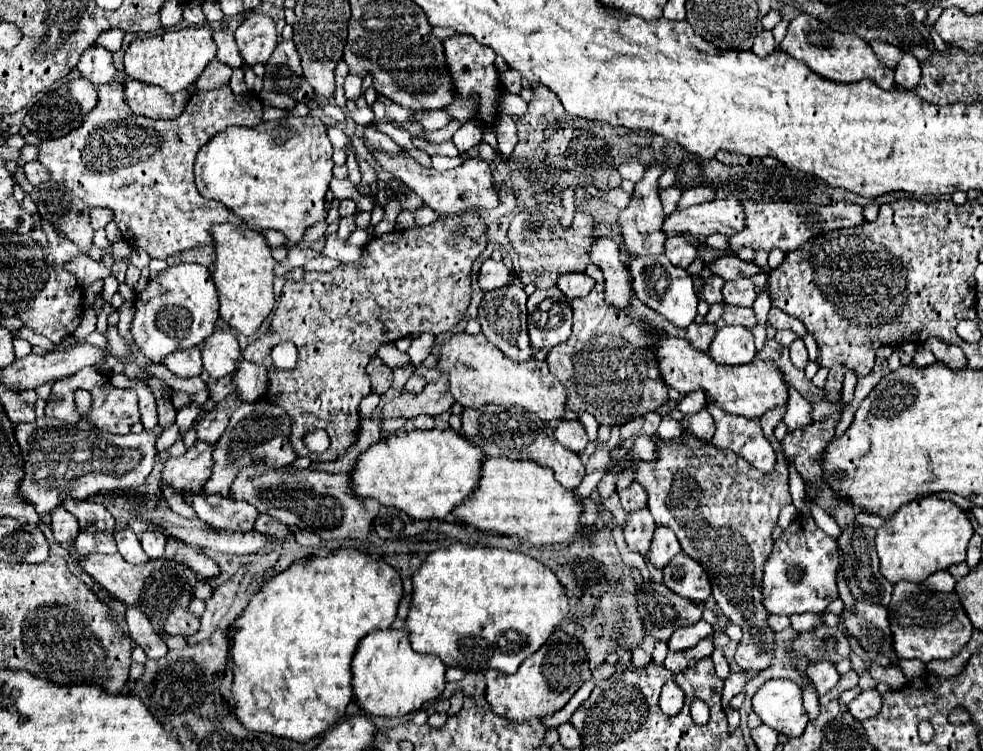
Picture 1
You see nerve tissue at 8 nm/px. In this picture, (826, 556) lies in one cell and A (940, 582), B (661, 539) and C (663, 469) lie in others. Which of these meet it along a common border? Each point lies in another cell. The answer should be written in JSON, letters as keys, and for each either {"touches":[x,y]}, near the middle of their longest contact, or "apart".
{"A":"apart","B":"apart","C":{"touches":[760,581]}}

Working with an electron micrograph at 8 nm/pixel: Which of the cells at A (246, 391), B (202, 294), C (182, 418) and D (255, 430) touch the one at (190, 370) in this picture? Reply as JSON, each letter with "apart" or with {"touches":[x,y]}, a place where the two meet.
{"A":"apart","B":{"touches":[176,351]},"C":"apart","D":"apart"}

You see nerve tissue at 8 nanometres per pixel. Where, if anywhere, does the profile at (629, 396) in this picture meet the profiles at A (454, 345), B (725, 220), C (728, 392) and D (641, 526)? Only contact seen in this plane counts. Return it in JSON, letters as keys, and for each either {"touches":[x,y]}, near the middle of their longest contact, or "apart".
{"A":{"touches":[559,381]},"B":"apart","C":{"touches":[657,359]},"D":"apart"}

